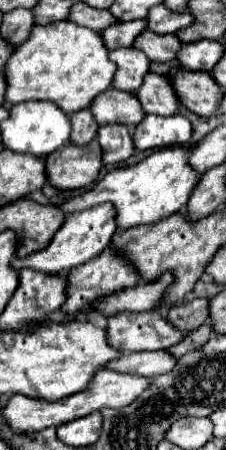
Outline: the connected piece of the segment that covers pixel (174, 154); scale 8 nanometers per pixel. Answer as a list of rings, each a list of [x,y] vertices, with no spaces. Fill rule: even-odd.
[[[162,148],[152,152],[148,158],[138,162],[136,166],[116,168],[108,172],[92,190],[74,196],[66,200],[60,210],[68,216],[80,210],[88,210],[92,206],[110,202],[116,208],[116,226],[120,230],[142,226],[142,224],[154,224],[170,214],[176,214],[184,210],[192,188],[196,186],[200,174],[188,166],[188,148]]]

